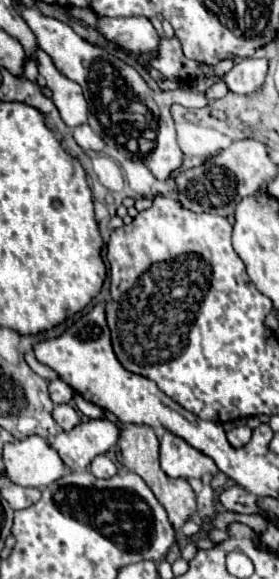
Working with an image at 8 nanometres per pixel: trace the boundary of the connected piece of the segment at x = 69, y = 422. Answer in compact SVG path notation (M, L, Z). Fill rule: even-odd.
M55 405L55 409L53 409L53 419L65 429L65 431L69 431L69 429L73 429L75 425L79 425L79 415L77 415L77 411L71 407L71 405Z

